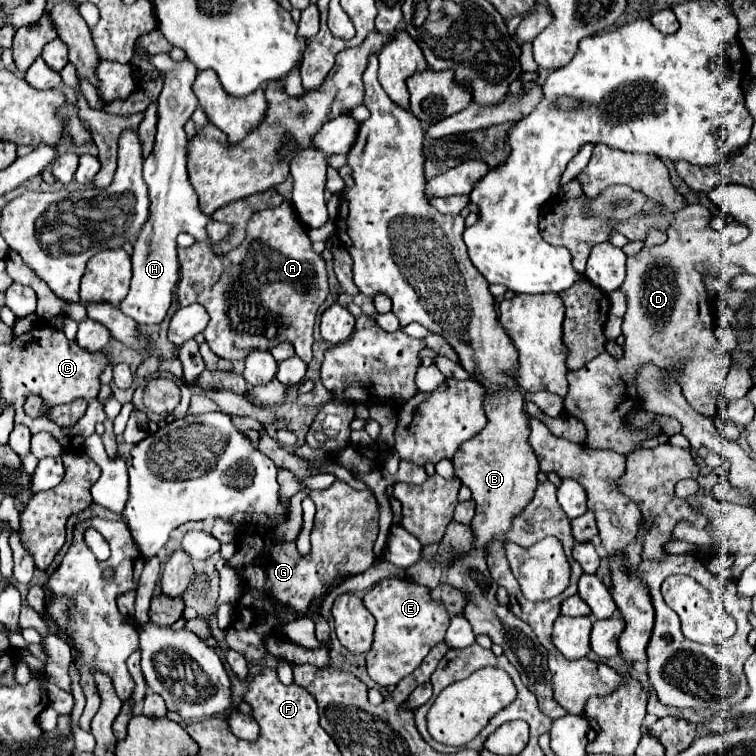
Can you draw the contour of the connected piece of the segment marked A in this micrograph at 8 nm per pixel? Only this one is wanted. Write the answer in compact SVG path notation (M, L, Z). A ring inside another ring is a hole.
M286 201L280 207L258 211L250 217L246 227L246 239L240 247L232 249L228 255L214 255L210 251L212 243L218 243L228 235L228 225L218 221L208 223L208 233L212 239L194 243L190 247L178 247L178 259L182 265L182 287L178 285L178 301L182 305L200 303L210 315L208 327L204 329L206 343L210 349L222 359L244 359L250 351L268 351L276 343L290 341L296 349L296 355L310 363L312 359L312 327L318 313L318 307L328 297L328 275L326 263L320 259L318 253L312 251L312 243L308 239L306 227L296 219L292 205Z

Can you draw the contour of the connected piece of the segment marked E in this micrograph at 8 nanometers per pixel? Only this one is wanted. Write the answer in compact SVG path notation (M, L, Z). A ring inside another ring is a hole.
M382 579L362 599L374 615L374 643L366 653L368 675L382 687L396 685L406 675L414 673L430 649L444 641L450 617L440 599L432 599L430 589L406 579Z

